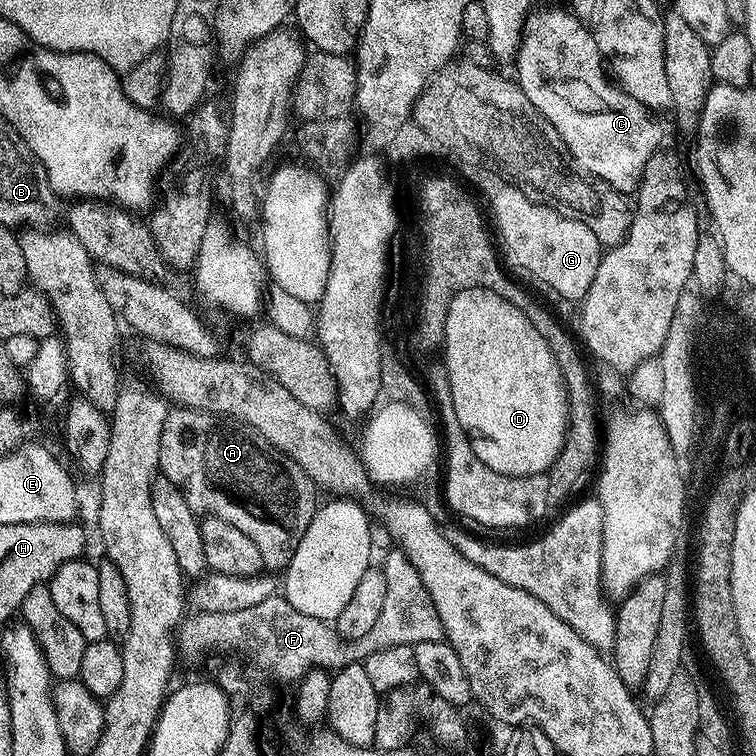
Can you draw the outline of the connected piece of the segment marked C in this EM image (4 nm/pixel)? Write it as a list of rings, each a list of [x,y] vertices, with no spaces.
[[[571,11],[546,12],[538,16],[527,25],[514,62],[520,89],[526,94],[526,98],[530,98],[530,102],[534,102],[534,106],[550,122],[550,126],[558,130],[562,142],[566,142],[569,157],[583,171],[590,176],[602,178],[614,190],[625,194],[635,193],[646,170],[646,162],[650,162],[654,153],[661,151],[659,122],[652,117],[655,115],[645,104],[630,98],[630,94],[617,90],[611,83],[600,85],[598,81],[592,80],[588,84],[592,93],[584,92],[576,100],[576,63],[580,56],[592,64],[601,63],[598,46],[583,22],[573,16]]]

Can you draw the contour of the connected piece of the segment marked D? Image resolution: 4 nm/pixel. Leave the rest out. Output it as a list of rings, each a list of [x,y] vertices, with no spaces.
[[[462,290],[450,302],[443,352],[442,363],[449,372],[454,414],[458,414],[458,422],[462,422],[462,430],[466,430],[470,446],[474,446],[474,454],[478,454],[490,470],[498,470],[498,474],[529,476],[547,473],[566,443],[568,392],[564,389],[558,362],[554,362],[554,354],[546,338],[534,330],[534,322],[530,322],[518,306],[494,294],[494,290]]]

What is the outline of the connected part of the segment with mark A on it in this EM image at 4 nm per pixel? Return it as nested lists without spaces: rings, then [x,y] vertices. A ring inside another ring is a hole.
[[[176,406],[169,411],[162,426],[159,471],[180,488],[190,510],[197,517],[221,519],[235,529],[242,530],[258,546],[264,568],[272,574],[283,573],[288,567],[318,507],[318,489],[310,477],[292,459],[270,446],[266,438],[243,424],[229,422],[207,412],[196,412],[192,408]]]

